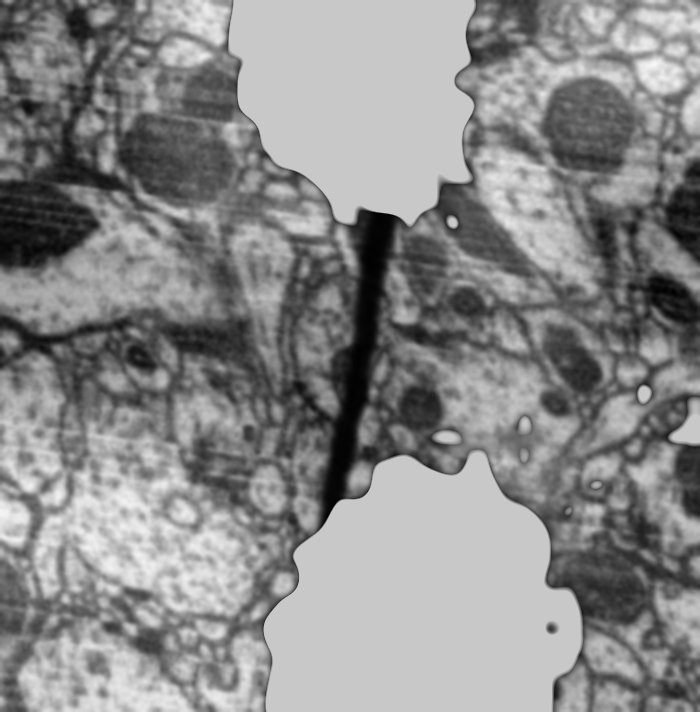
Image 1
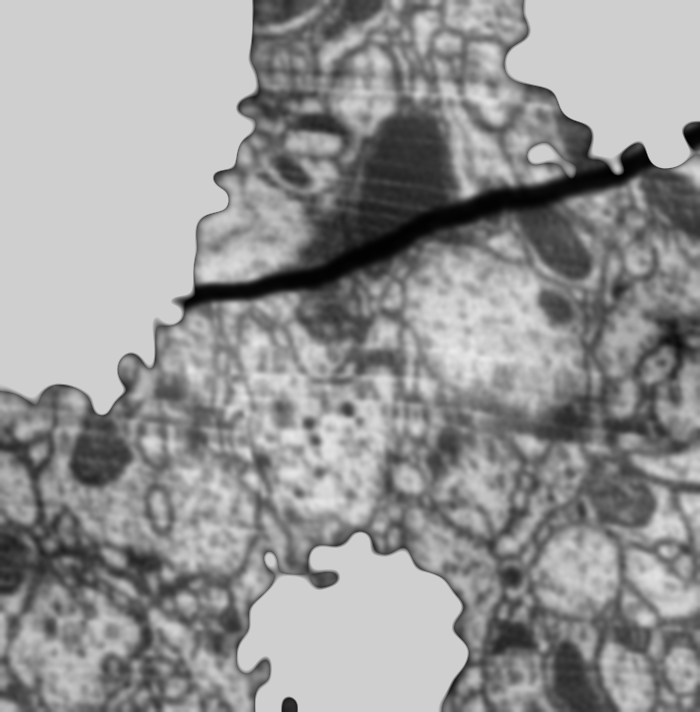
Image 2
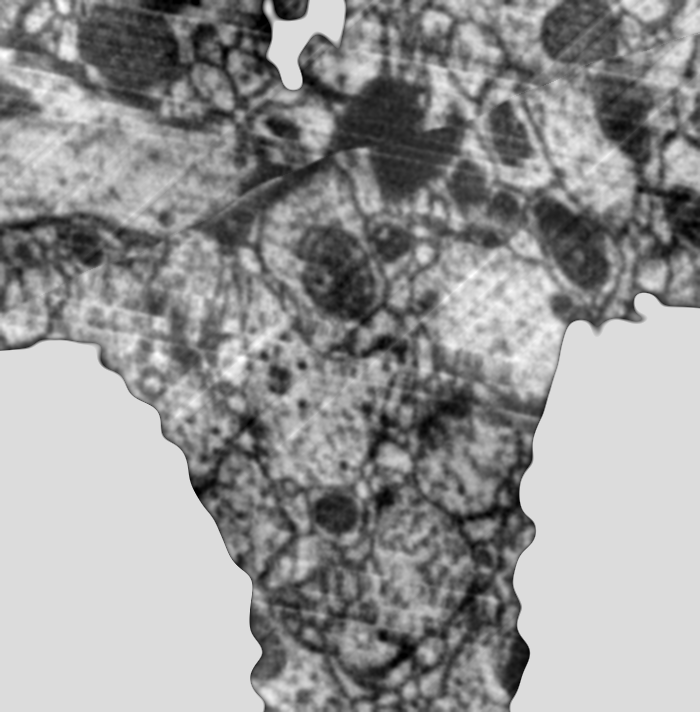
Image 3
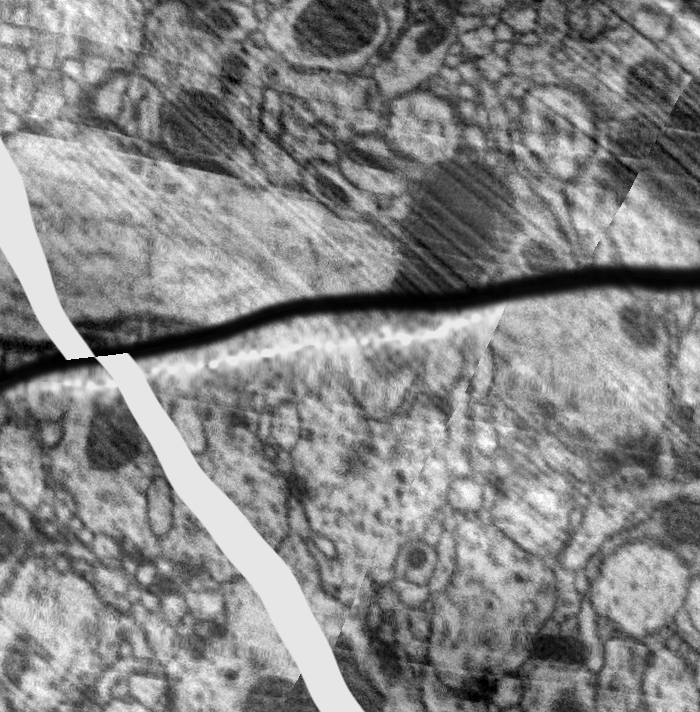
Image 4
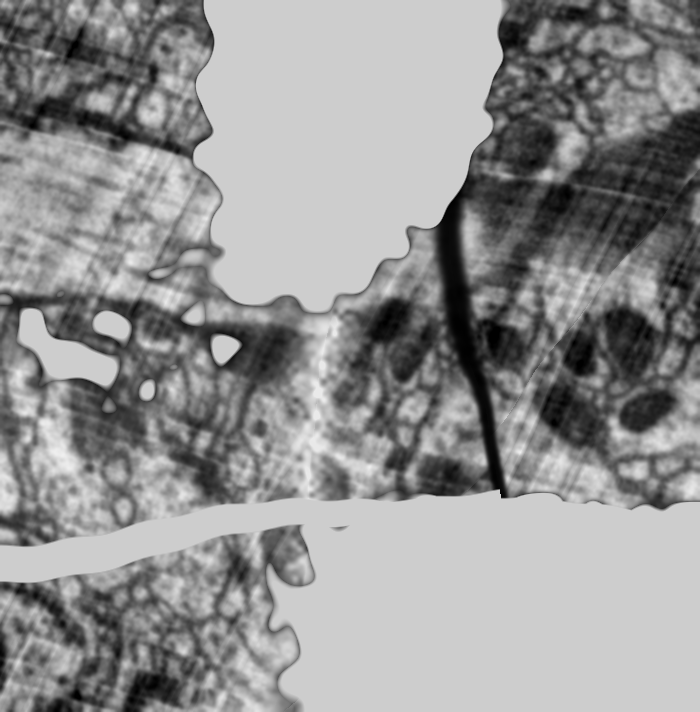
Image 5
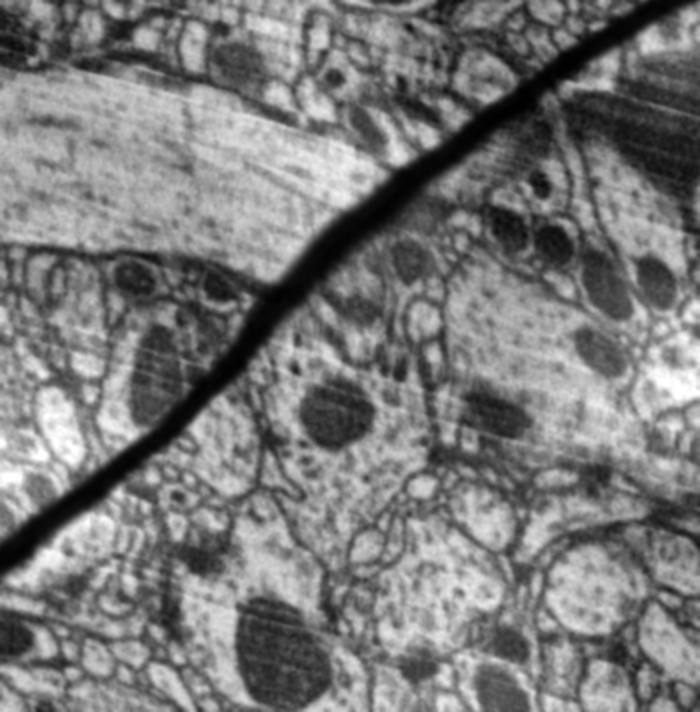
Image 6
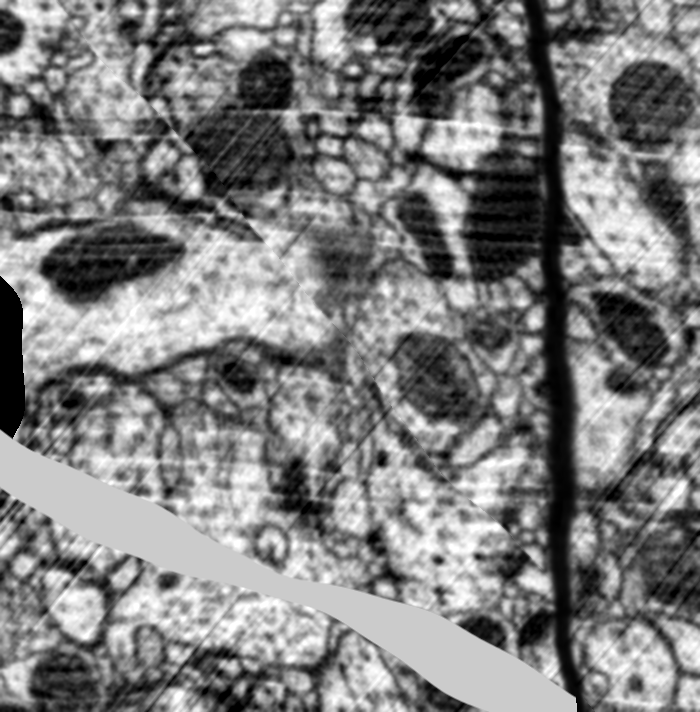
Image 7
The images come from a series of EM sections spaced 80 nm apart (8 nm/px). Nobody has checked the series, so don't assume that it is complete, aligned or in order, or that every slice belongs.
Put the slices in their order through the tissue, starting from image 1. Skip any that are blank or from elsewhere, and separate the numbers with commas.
1, 7, 3, 2, 4, 6, 5

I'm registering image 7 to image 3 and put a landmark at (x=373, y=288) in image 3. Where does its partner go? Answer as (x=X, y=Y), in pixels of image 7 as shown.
(x=479, y=389)

